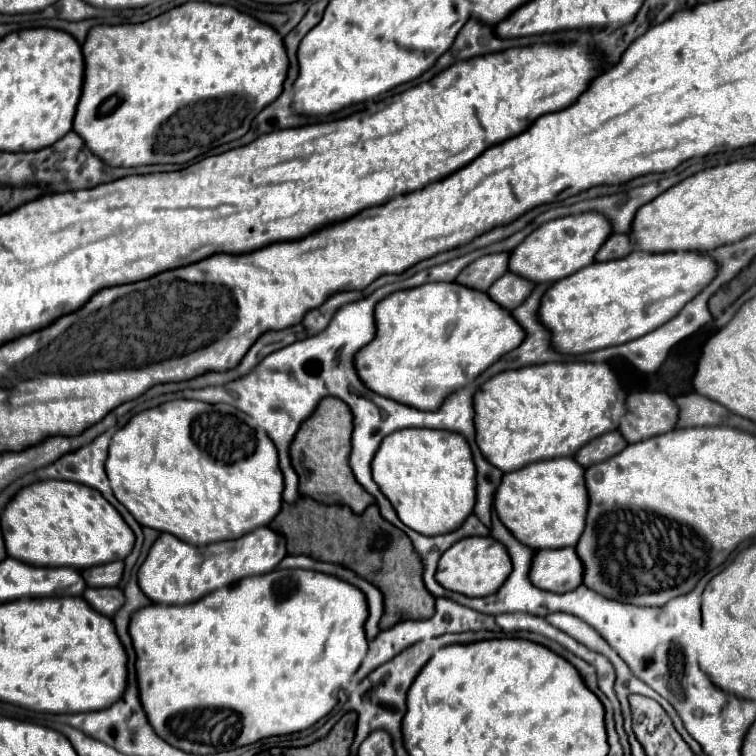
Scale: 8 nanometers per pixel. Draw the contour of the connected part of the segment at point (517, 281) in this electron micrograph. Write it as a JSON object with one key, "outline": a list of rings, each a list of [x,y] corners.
{"outline":[[[507,273],[503,277],[499,277],[489,289],[489,297],[501,305],[503,309],[511,311],[511,307],[519,307],[519,303],[523,303],[523,299],[527,299],[527,295],[531,293],[535,285],[529,283],[527,279],[523,277],[517,277],[513,273]]]}

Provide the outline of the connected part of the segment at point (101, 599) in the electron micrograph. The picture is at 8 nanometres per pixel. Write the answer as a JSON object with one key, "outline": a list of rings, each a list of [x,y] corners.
{"outline":[[[103,587],[103,589],[85,589],[83,599],[101,615],[113,617],[121,605],[125,603],[125,595],[117,587]]]}

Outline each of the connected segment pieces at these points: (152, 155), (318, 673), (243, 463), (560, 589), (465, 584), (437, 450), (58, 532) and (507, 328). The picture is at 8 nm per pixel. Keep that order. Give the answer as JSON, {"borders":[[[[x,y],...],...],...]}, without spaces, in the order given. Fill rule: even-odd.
{"borders":[[[[209,1],[183,3],[145,23],[95,25],[89,31],[87,41],[83,43],[83,55],[85,55],[85,83],[83,83],[83,95],[77,105],[73,131],[79,131],[79,135],[83,135],[83,141],[87,143],[87,147],[91,147],[91,151],[95,151],[95,155],[99,155],[105,163],[111,163],[115,167],[139,167],[139,165],[151,165],[151,163],[187,163],[223,143],[241,139],[249,131],[255,115],[281,95],[283,81],[289,69],[283,37],[271,25],[261,23],[251,15],[239,13],[237,9],[229,5],[213,5]]],[[[275,569],[267,575],[245,577],[239,583],[221,587],[219,591],[213,591],[211,595],[205,595],[203,599],[191,605],[147,605],[135,611],[129,621],[129,635],[137,655],[135,671],[137,671],[137,683],[139,683],[139,699],[143,703],[145,715],[151,727],[155,729],[155,733],[165,743],[195,755],[229,751],[229,749],[255,743],[263,737],[303,731],[311,727],[313,723],[317,723],[321,717],[325,717],[337,705],[339,691],[349,685],[353,673],[359,669],[359,663],[363,661],[363,655],[367,653],[367,639],[363,631],[365,619],[367,619],[367,601],[357,587],[337,581],[333,575],[323,575],[323,573],[305,571],[305,569],[289,569],[289,571]]],[[[175,399],[175,401],[167,401],[163,405],[157,405],[153,409],[145,409],[137,415],[133,415],[129,419],[129,423],[125,427],[121,427],[119,431],[113,433],[111,443],[109,443],[109,455],[105,461],[105,471],[113,489],[113,495],[117,497],[117,501],[121,505],[127,507],[127,511],[135,517],[135,521],[143,527],[151,527],[155,531],[163,531],[163,533],[171,533],[175,537],[179,537],[181,541],[187,541],[191,545],[207,545],[207,543],[215,543],[215,541],[227,541],[227,539],[237,539],[243,537],[247,531],[253,531],[257,527],[265,527],[273,521],[273,517],[279,513],[281,509],[281,493],[283,493],[283,475],[279,471],[279,459],[277,459],[277,451],[275,445],[271,443],[271,439],[267,437],[267,433],[261,427],[251,427],[249,425],[249,415],[243,415],[241,411],[235,411],[235,407],[231,405],[209,405],[203,401],[187,401],[187,399]],[[217,427],[227,427],[227,435],[229,439],[225,439],[227,443],[217,443]]],[[[563,547],[559,551],[535,551],[529,569],[529,581],[551,593],[567,593],[579,587],[579,575],[583,575],[583,567],[579,567],[579,557],[573,547]]],[[[465,537],[451,545],[439,559],[435,579],[449,591],[467,595],[467,597],[487,597],[503,585],[503,579],[511,573],[511,559],[503,551],[501,543],[495,543],[491,537]]],[[[401,429],[387,435],[373,461],[371,475],[399,519],[423,535],[459,529],[475,507],[475,465],[463,435],[439,429]]],[[[39,481],[23,487],[1,513],[1,531],[7,555],[35,567],[69,566],[77,571],[111,561],[123,561],[135,543],[135,535],[117,509],[99,491],[71,481]]],[[[427,283],[391,293],[375,307],[375,327],[373,341],[355,355],[355,371],[359,379],[373,393],[421,411],[435,411],[451,391],[475,381],[475,377],[523,339],[523,331],[515,327],[515,319],[511,319],[507,311],[499,311],[499,307],[495,307],[495,303],[491,303],[481,291],[459,283]]]]}

